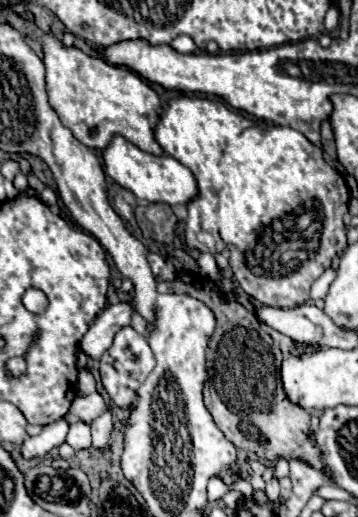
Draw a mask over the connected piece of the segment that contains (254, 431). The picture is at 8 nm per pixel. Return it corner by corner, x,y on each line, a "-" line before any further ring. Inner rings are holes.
178,274
172,282
160,282
158,292
184,292
202,300
216,316
216,330
206,350
206,370
212,388
204,390
204,394
210,394
204,398
204,404
224,436
236,448
254,452
260,458
278,460
284,456
290,460
300,456
300,460
308,460
308,464
314,468
324,470
324,464
320,464
320,452
316,452
314,440
308,438
310,414
302,406
290,402
282,388
280,368
284,356
266,332
262,336
260,322
254,318
254,314
250,314
238,302
224,300
224,296
220,296
220,292
212,288
206,278
194,274
-
264,378
266,390
260,390
264,388

